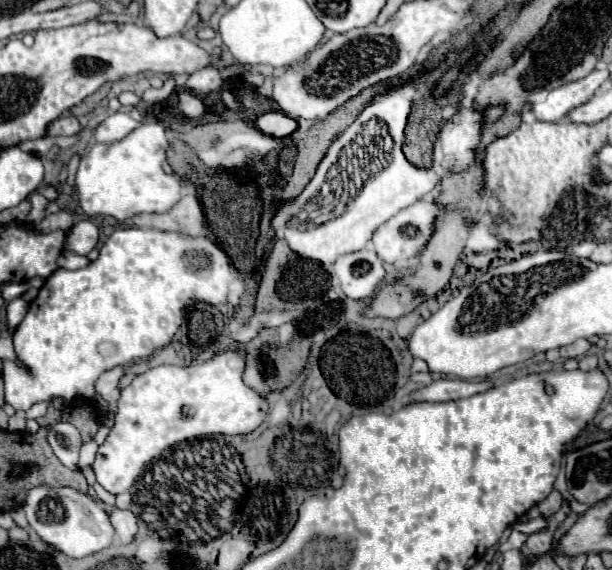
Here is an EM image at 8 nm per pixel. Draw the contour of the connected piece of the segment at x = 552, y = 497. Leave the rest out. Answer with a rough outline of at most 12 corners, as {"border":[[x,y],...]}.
{"border":[[557,489],[539,503],[543,517],[561,507],[561,493]]}

